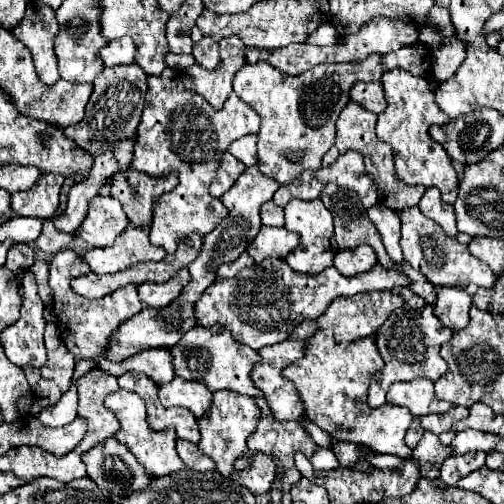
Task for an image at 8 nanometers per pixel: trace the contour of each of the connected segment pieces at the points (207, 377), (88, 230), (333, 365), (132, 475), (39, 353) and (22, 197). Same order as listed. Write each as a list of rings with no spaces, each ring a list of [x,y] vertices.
[[[195,326],[187,334],[181,336],[181,340],[171,348],[171,352],[175,356],[173,370],[183,380],[203,382],[211,392],[235,390],[239,394],[253,396],[253,398],[261,396],[261,392],[253,386],[253,382],[249,378],[249,372],[259,362],[259,356],[257,356],[257,352],[253,348],[235,342],[227,328]]]
[[[97,196],[91,200],[87,218],[79,228],[79,236],[93,248],[107,248],[127,224],[129,222],[119,200],[111,196]]]
[[[317,330],[311,338],[307,338],[301,360],[285,366],[283,376],[295,384],[295,390],[305,406],[305,416],[337,442],[367,444],[379,454],[409,458],[411,450],[405,446],[403,438],[413,420],[411,412],[403,406],[383,404],[381,408],[371,408],[367,404],[371,376],[379,370],[383,370],[383,358],[373,338],[337,344],[331,330]]]
[[[115,438],[85,452],[83,462],[87,466],[87,476],[93,478],[99,488],[115,496],[129,496],[137,490],[141,492],[149,488],[153,480],[153,476],[139,466],[127,446],[119,444]]]
[[[27,270],[27,274],[23,276],[21,316],[15,324],[7,326],[1,332],[1,344],[7,358],[17,366],[43,368],[47,362],[43,330],[45,330],[43,302],[37,294],[35,276]]]
[[[43,174],[43,178],[29,192],[11,194],[11,208],[17,216],[53,218],[59,208],[59,190],[63,178],[53,174]]]

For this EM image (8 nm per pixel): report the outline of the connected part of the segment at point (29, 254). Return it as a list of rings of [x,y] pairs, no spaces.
[[[15,242],[15,244],[9,248],[9,252],[7,252],[7,262],[5,262],[5,266],[7,266],[11,272],[15,272],[15,270],[19,270],[19,266],[31,268],[33,262],[35,262],[35,252],[33,252],[33,248],[31,248],[29,244]]]

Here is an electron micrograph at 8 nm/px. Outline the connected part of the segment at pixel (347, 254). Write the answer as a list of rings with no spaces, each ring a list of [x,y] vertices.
[[[357,246],[355,250],[343,250],[337,252],[333,266],[343,274],[343,276],[353,276],[359,272],[367,272],[377,264],[375,252],[371,246]]]

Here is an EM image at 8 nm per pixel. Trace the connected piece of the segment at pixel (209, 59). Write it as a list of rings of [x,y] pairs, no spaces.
[[[203,38],[193,46],[193,56],[201,66],[213,70],[213,66],[219,64],[219,46],[213,38]]]

